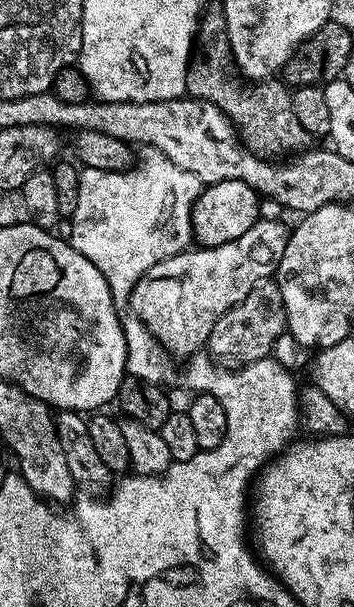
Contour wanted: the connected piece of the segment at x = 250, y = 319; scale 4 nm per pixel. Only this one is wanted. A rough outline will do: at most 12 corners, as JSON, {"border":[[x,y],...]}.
{"border":[[277,282],[256,285],[216,325],[208,354],[242,367],[287,330]]}

